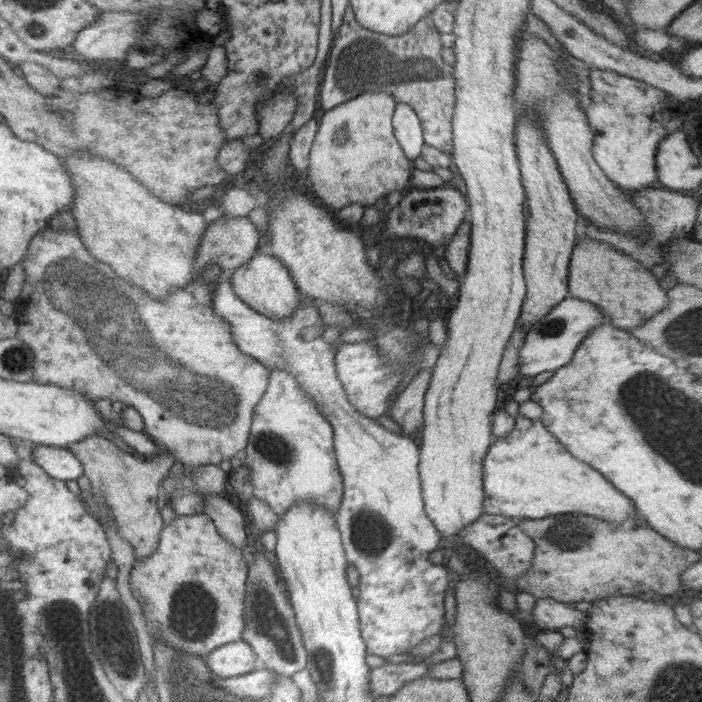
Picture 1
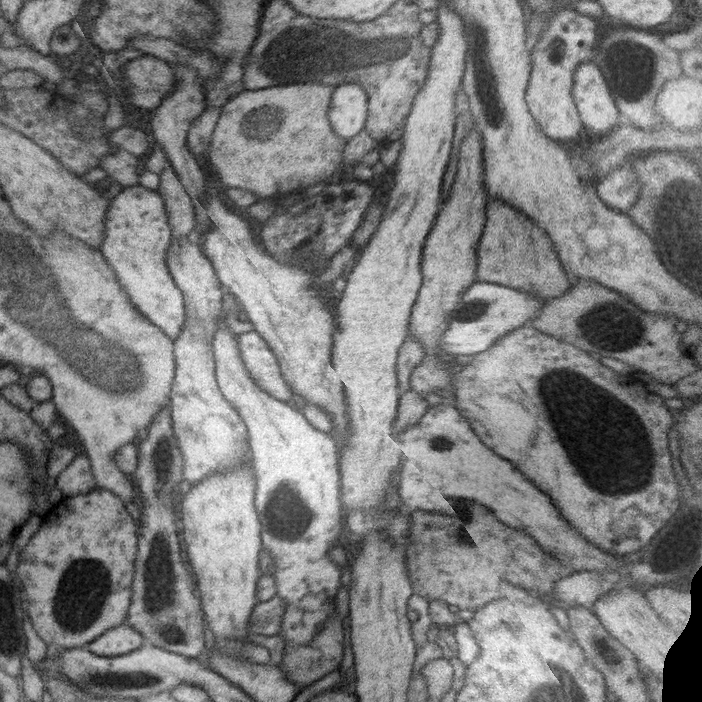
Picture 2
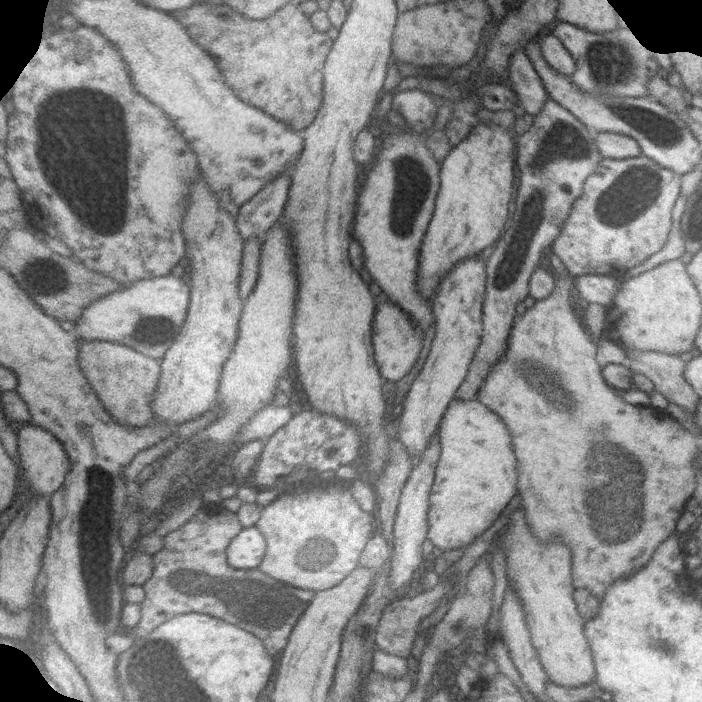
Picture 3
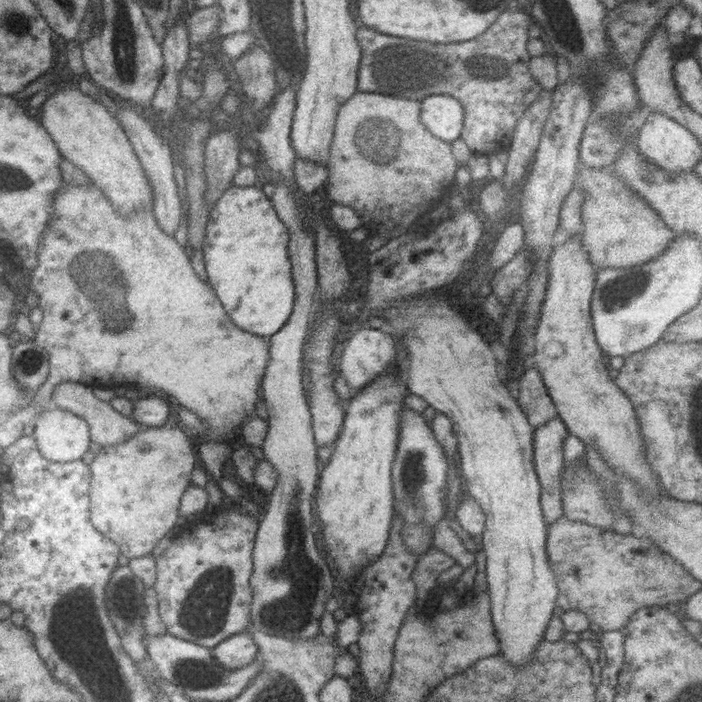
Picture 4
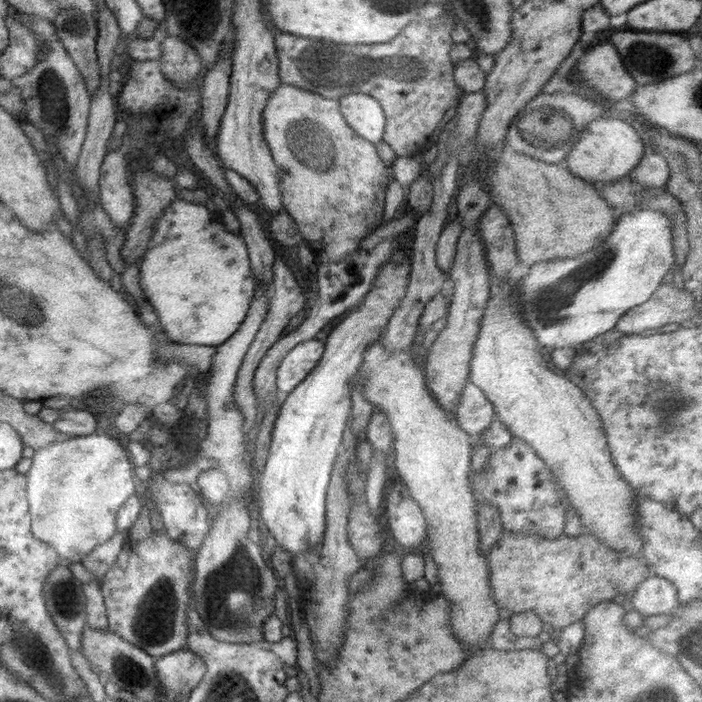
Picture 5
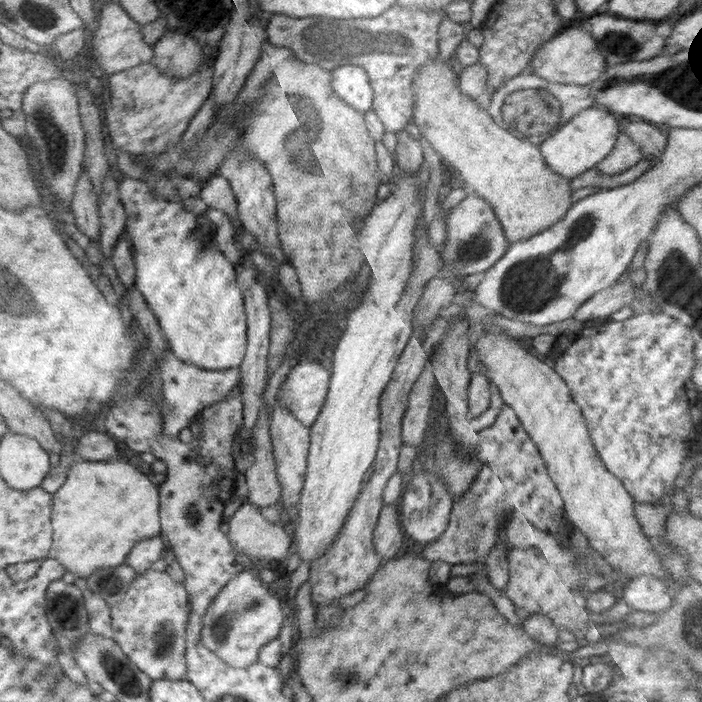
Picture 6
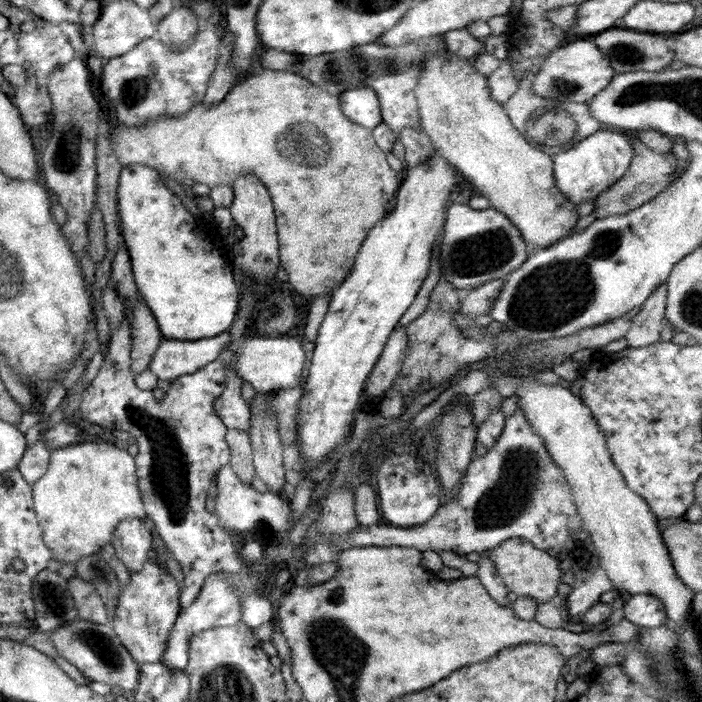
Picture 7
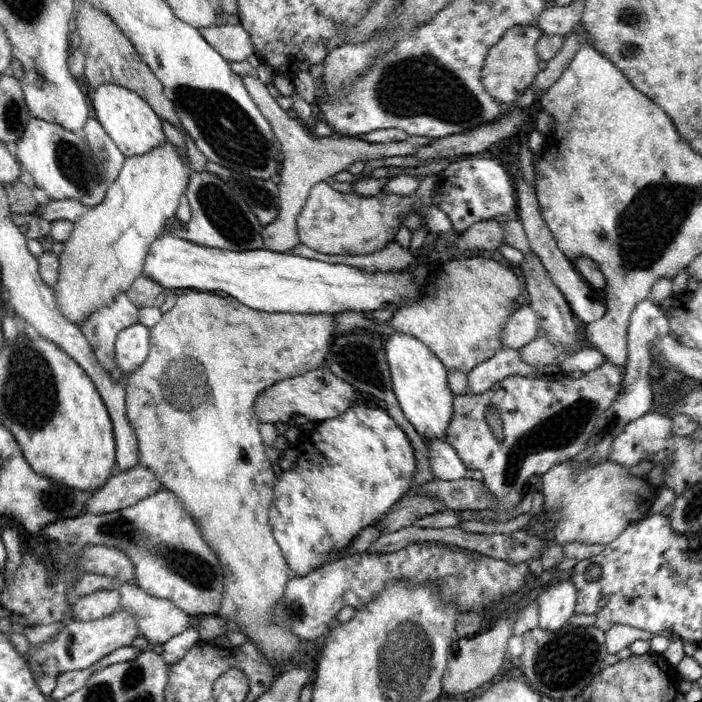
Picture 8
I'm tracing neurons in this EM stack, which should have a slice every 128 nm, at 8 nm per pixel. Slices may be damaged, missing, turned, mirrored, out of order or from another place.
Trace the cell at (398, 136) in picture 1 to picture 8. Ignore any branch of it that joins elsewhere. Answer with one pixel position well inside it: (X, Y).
(133, 347)

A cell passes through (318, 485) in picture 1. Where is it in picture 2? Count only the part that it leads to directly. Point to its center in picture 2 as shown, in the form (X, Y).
(210, 436)

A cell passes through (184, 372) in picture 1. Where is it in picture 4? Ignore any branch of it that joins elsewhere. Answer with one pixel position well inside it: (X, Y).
(121, 307)

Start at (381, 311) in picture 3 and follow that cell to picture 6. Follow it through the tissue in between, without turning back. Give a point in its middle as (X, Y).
(303, 389)

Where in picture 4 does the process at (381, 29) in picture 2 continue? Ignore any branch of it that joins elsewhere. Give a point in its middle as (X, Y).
(490, 75)

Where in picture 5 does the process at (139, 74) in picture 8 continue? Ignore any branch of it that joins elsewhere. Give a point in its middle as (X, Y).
(653, 171)

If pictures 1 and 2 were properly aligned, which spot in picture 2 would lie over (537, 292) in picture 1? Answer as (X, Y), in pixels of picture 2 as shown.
(436, 281)

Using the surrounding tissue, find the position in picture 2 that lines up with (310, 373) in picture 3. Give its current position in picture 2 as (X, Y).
(318, 306)

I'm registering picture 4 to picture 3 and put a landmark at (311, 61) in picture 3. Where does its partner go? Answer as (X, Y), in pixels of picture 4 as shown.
(569, 584)

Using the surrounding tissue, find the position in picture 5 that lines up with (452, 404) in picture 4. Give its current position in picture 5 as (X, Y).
(383, 410)

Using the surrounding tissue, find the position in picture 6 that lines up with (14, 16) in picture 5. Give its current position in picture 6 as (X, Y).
(1, 33)

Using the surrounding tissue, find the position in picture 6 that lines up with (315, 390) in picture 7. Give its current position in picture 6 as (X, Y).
(336, 415)

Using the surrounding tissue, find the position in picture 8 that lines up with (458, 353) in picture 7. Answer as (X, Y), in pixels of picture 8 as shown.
(318, 199)

